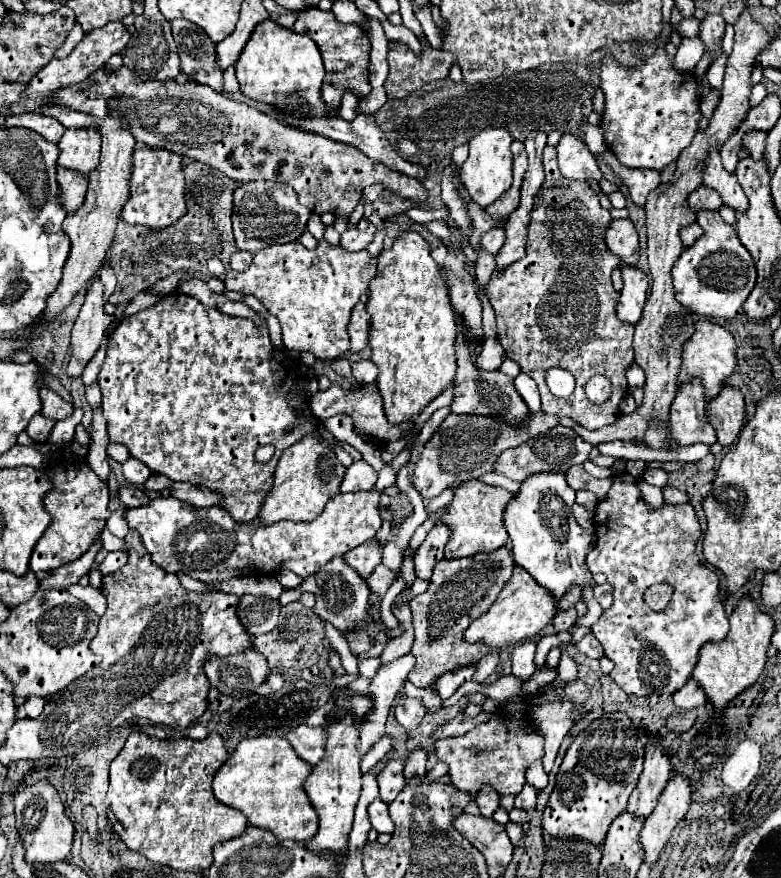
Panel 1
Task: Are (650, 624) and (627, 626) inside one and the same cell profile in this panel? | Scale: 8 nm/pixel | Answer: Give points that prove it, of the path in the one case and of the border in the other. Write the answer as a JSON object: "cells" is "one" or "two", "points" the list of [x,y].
{"cells":"one","points":[[638,623]]}

